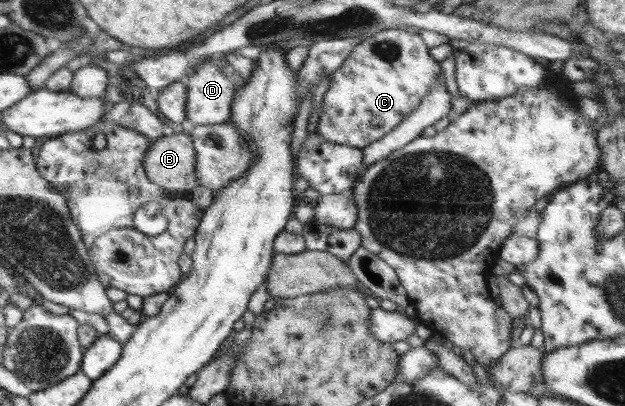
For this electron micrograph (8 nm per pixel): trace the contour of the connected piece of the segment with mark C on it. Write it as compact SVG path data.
M406 28L379 31L355 46L343 64L329 75L329 88L324 94L316 132L329 142L362 150L407 119L430 93L440 72L439 62L429 55L429 49L418 34L407 32Z

